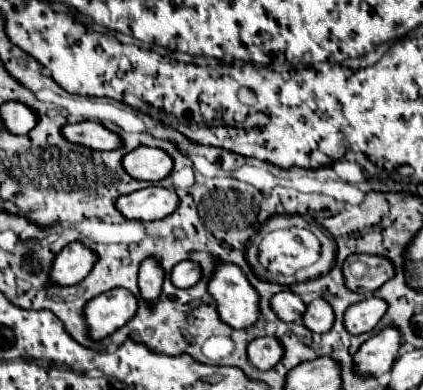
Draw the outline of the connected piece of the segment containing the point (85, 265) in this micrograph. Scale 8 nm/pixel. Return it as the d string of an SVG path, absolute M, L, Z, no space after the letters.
M73 241L63 251L55 257L55 267L51 271L51 281L53 283L63 283L65 285L75 285L83 281L91 269L97 263L97 253L89 247L85 247L81 241Z

